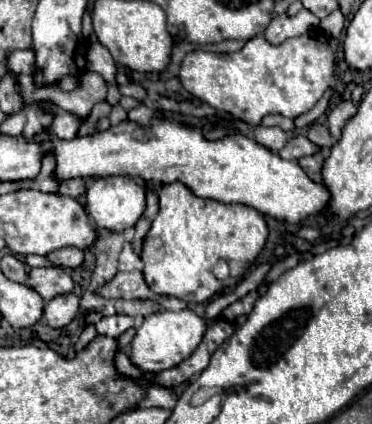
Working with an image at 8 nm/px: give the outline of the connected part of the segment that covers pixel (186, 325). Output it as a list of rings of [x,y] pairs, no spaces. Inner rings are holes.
[[[193,309],[183,311],[157,311],[149,315],[143,325],[139,327],[133,343],[131,343],[131,363],[137,365],[143,371],[161,373],[165,369],[171,369],[185,361],[203,339],[203,333],[207,331],[207,321],[203,315],[199,315]]]

